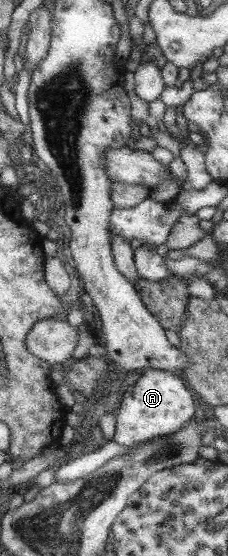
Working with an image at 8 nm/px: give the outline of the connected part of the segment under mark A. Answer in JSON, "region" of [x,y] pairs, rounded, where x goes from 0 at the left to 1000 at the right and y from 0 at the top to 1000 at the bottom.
{"region":[[[649,662],[614,671],[579,696],[561,696],[531,714],[509,739],[504,773],[491,793],[535,804],[575,806],[675,788],[711,788],[785,772],[842,750],[860,728],[807,689],[763,678],[763,671]]]}

